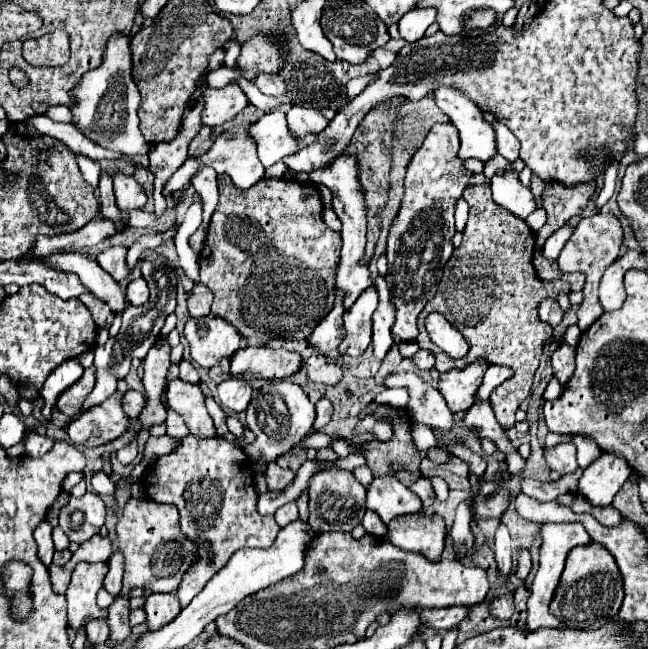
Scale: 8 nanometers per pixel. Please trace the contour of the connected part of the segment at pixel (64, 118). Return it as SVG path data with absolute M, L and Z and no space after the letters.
M51 106L51 110L47 110L45 116L51 118L53 122L72 123L73 121L71 110L67 106Z

